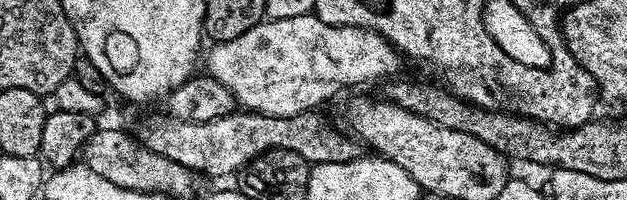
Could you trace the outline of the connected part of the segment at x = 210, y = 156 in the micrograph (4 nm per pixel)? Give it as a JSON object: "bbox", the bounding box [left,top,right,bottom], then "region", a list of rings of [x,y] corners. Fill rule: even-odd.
{"bbox":[137,112,360,178],"region":[[[234,112],[220,119],[209,120],[208,123],[191,123],[170,116],[147,118],[140,124],[137,137],[145,148],[157,152],[157,156],[165,156],[165,160],[173,160],[196,175],[208,174],[211,178],[238,175],[243,167],[270,150],[297,152],[297,156],[312,164],[351,162],[360,157],[360,143],[350,133],[347,135],[334,130],[317,115],[308,112],[278,118],[254,112]]]}

